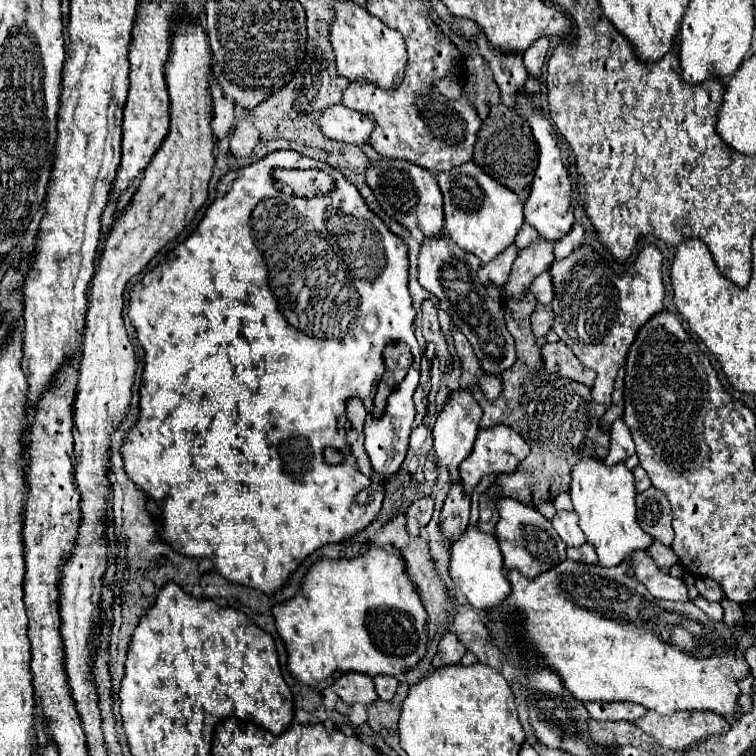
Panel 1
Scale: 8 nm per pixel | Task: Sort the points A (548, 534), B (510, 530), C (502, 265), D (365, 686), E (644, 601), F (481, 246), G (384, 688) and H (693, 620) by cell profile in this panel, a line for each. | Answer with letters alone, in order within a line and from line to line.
A B
C
D
E H
F
G

